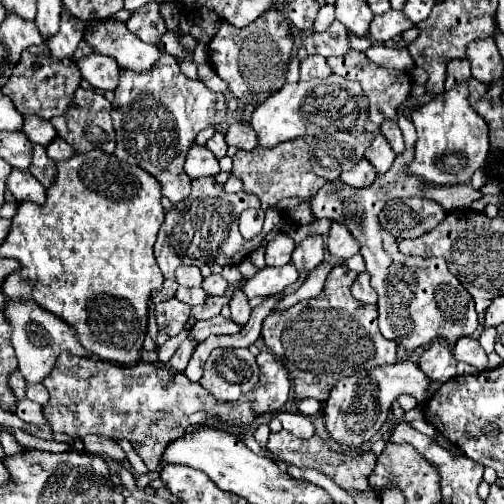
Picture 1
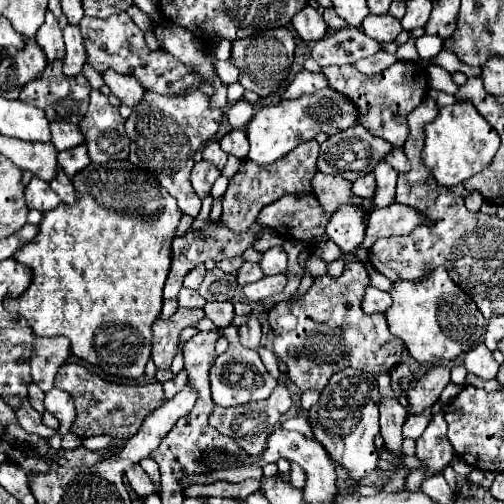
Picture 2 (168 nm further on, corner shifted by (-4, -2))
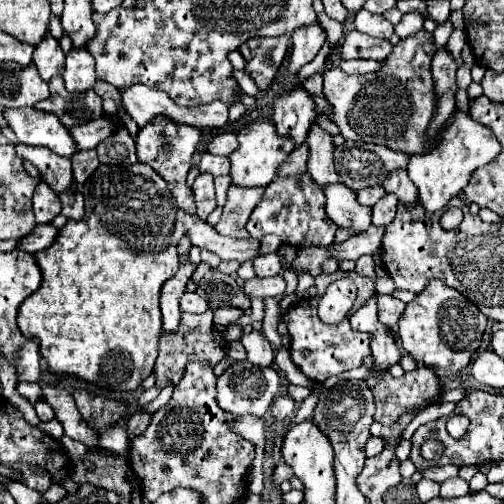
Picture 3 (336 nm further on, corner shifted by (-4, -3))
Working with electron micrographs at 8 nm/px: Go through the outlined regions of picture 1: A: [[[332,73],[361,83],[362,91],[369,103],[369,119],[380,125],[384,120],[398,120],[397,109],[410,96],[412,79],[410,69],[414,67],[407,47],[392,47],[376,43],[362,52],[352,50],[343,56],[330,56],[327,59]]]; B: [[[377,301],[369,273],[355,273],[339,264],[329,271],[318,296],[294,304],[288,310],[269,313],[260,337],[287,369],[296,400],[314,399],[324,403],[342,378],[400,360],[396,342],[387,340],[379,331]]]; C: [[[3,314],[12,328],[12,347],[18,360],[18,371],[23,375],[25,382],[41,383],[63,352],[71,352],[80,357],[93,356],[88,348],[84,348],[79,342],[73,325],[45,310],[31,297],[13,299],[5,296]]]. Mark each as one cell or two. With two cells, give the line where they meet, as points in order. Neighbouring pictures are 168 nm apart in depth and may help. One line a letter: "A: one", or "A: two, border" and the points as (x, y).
A: two, border (365, 52), (366, 57), (378, 65), (409, 71)
B: two, border (357, 273), (350, 286), (350, 292), (362, 302), (375, 304)
C: one

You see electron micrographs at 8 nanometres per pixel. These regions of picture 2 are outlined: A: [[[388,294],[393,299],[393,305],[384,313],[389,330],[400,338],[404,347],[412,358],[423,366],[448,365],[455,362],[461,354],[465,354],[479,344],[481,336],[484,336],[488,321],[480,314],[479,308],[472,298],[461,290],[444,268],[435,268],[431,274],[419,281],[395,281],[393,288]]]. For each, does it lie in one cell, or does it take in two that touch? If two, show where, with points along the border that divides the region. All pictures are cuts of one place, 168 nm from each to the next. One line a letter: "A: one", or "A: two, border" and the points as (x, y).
A: one

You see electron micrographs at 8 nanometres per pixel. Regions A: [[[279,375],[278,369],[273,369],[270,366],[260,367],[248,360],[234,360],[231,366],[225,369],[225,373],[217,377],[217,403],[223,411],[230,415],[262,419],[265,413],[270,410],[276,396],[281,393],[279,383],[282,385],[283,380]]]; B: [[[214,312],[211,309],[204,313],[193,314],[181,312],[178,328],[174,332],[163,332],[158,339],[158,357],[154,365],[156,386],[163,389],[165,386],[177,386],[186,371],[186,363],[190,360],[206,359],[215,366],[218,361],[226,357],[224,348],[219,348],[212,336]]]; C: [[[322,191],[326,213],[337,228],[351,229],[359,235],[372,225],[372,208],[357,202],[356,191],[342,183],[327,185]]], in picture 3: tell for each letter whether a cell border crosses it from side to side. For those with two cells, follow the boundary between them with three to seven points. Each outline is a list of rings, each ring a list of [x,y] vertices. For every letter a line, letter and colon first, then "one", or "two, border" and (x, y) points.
A: one
B: one
C: one

